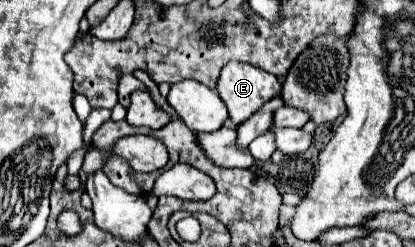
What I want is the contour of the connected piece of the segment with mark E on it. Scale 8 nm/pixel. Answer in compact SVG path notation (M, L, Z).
M228 62L222 72L220 72L220 78L218 78L218 84L216 84L216 90L220 94L220 98L224 100L228 112L230 112L230 120L232 124L240 124L242 120L250 118L256 110L260 110L266 100L270 98L276 98L280 94L280 82L274 74L266 72L266 70L258 70L256 66L252 64L244 64L244 62Z

